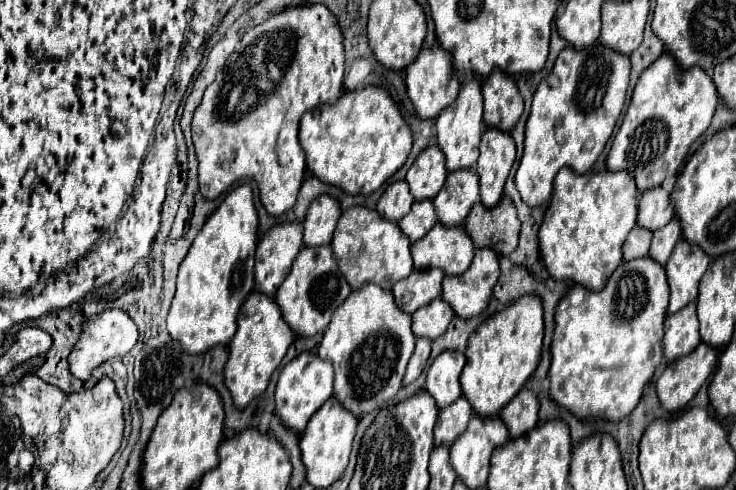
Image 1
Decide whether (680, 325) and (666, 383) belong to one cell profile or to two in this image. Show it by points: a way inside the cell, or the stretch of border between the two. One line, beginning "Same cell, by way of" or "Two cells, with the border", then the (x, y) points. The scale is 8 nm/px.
Two cells, with the border (668, 363), (688, 356), (691, 352), (695, 351), (695, 348), (699, 347), (702, 341)

